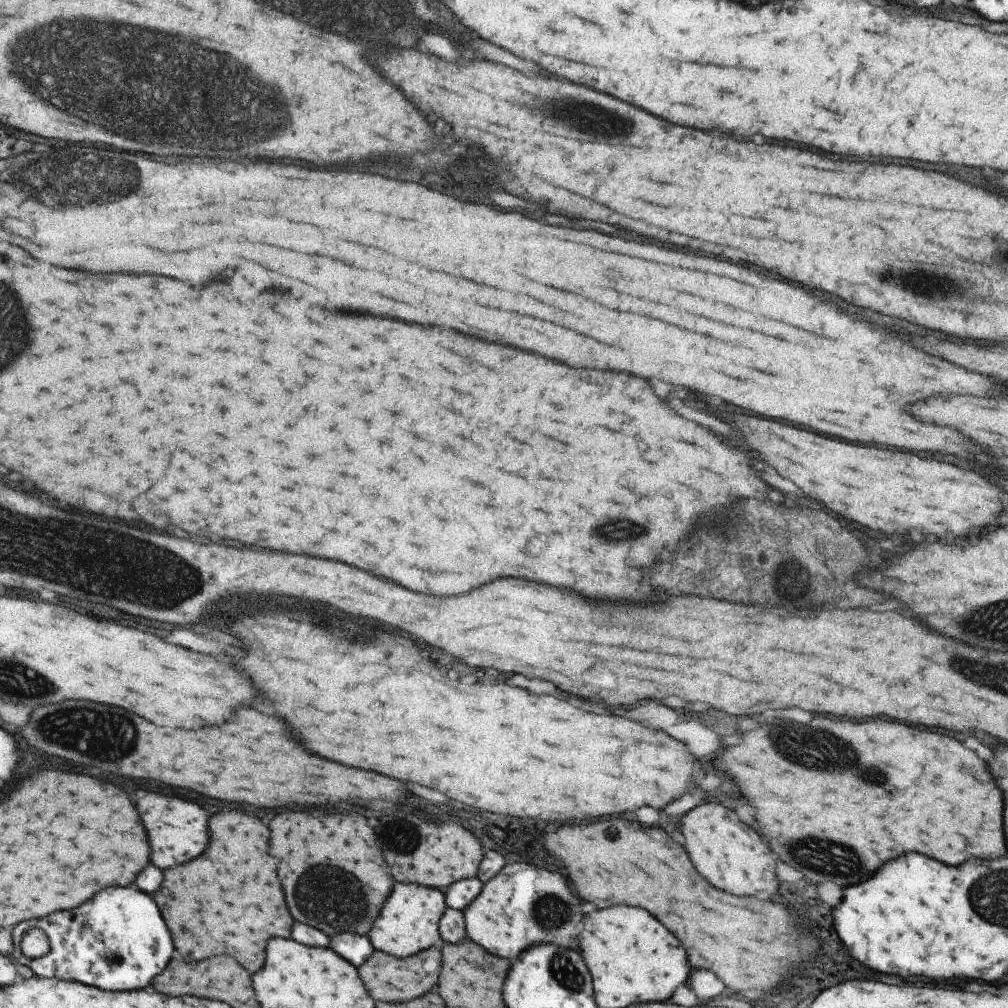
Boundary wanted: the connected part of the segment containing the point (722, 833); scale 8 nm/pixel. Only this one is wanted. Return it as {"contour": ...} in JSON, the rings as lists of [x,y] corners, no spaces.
{"contour":[[[711,802],[701,804],[681,818],[681,832],[685,838],[683,848],[695,870],[715,888],[737,896],[753,896],[757,892],[773,894],[777,890],[771,850],[753,830],[743,826],[731,810]]]}

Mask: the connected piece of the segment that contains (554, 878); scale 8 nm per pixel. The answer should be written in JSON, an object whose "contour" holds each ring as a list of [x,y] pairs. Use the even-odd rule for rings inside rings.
{"contour":[[[513,862],[505,864],[493,878],[483,882],[479,894],[461,914],[469,939],[489,954],[511,961],[529,946],[543,942],[577,948],[575,940],[583,918],[579,904],[581,900],[563,876],[525,862]]]}

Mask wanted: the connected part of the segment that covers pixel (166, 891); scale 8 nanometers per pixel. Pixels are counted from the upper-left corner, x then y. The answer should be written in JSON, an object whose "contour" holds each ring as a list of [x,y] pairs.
{"contour":[[[229,810],[209,818],[209,832],[211,842],[199,858],[163,870],[163,884],[155,892],[155,902],[173,936],[176,957],[183,961],[197,962],[209,956],[227,954],[235,958],[249,974],[255,974],[255,970],[263,966],[267,940],[275,936],[289,938],[289,928],[293,924],[285,908],[283,890],[275,878],[275,858],[267,854],[269,830],[259,820],[247,818],[241,812],[237,814],[237,810]]]}

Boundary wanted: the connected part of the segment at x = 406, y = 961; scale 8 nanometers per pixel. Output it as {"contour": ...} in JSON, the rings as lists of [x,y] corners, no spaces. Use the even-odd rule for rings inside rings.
{"contour":[[[437,946],[419,950],[418,953],[405,958],[395,958],[379,950],[373,950],[371,956],[361,966],[357,966],[356,971],[359,974],[359,980],[367,986],[367,992],[375,1002],[407,1002],[411,998],[417,998],[417,994],[421,996],[434,990],[440,962],[441,954]]]}

